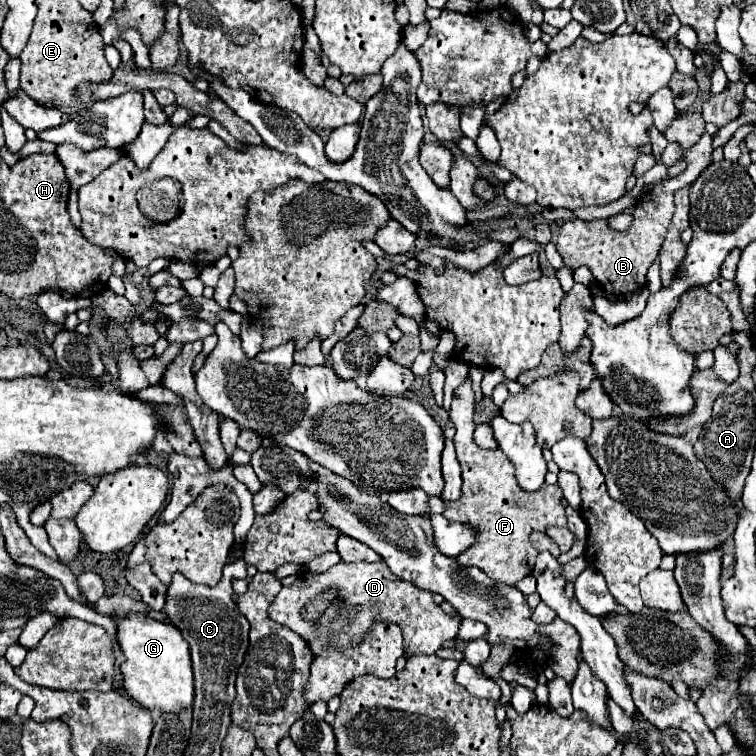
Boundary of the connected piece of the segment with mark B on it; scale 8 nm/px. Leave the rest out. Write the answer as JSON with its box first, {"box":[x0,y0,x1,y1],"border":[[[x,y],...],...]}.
{"box":[556,180,674,296],"border":[[[662,180],[644,186],[642,192],[646,196],[636,196],[634,206],[624,210],[632,216],[632,224],[622,232],[608,228],[606,220],[564,220],[564,224],[560,226],[556,250],[564,258],[566,266],[570,270],[576,270],[580,266],[590,268],[594,280],[608,296],[620,296],[644,288],[646,272],[660,252],[662,240],[666,238],[666,228],[674,214],[674,194],[666,194],[662,190]]]}

